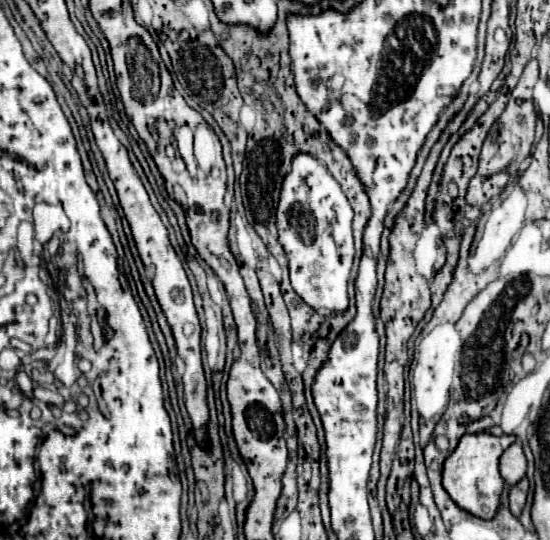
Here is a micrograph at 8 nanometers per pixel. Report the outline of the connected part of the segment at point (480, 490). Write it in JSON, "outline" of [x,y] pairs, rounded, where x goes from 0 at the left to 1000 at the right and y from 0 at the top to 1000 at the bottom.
{"outline":[[[885,800],[875,804],[845,804],[824,841],[805,859],[805,904],[820,919],[820,926],[845,948],[893,963],[907,937],[907,919],[915,911],[915,885],[907,878],[907,848],[922,833],[925,822],[936,819],[936,807],[893,807]]]}

